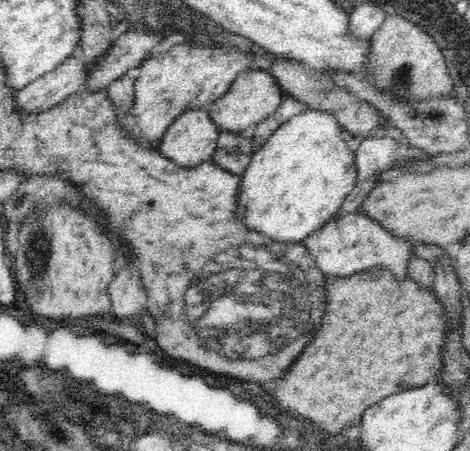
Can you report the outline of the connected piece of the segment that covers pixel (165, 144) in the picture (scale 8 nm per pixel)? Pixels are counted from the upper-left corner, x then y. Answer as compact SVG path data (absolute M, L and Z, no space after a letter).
M208 108L187 110L164 133L158 149L178 166L192 168L211 158L220 131L210 119Z

